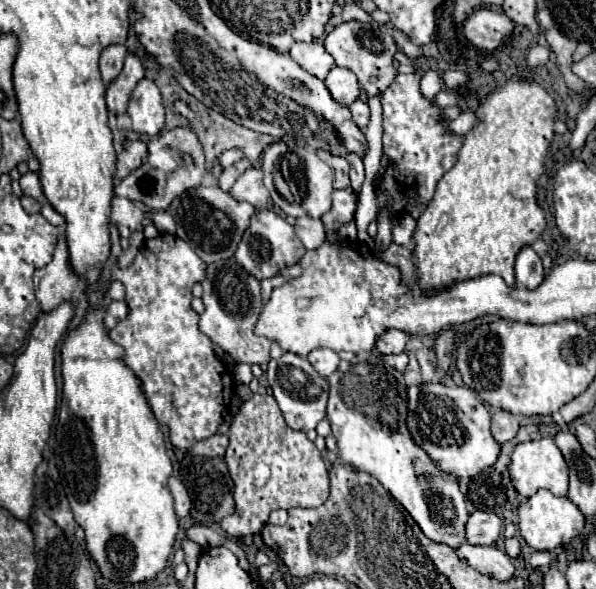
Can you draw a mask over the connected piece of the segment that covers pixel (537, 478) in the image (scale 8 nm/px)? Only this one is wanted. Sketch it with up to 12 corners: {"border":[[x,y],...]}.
{"border":[[553,438],[517,444],[509,474],[521,496],[567,496],[567,464]]}

